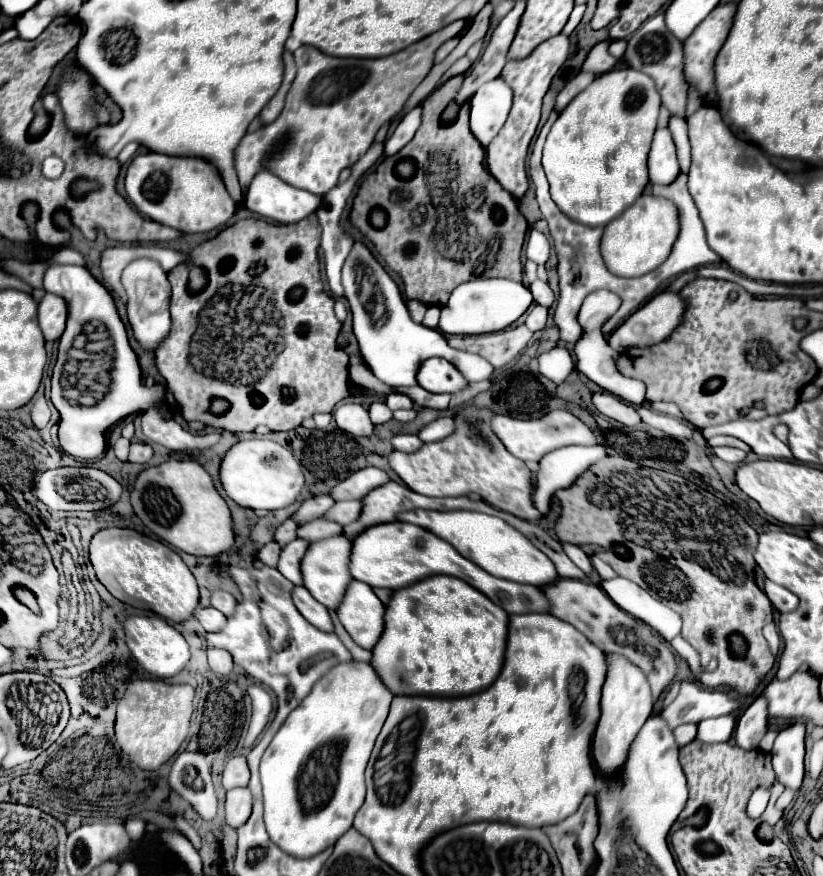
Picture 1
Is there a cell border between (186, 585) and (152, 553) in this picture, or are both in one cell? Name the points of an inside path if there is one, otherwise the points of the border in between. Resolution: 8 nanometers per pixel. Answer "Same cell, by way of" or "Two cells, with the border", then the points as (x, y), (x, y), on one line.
Same cell, by way of (164, 576), (162, 556)

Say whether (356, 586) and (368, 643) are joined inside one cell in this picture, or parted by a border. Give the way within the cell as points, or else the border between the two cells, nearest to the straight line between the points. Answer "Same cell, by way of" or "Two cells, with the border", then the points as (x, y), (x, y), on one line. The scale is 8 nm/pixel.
Same cell, by way of (371, 635)

